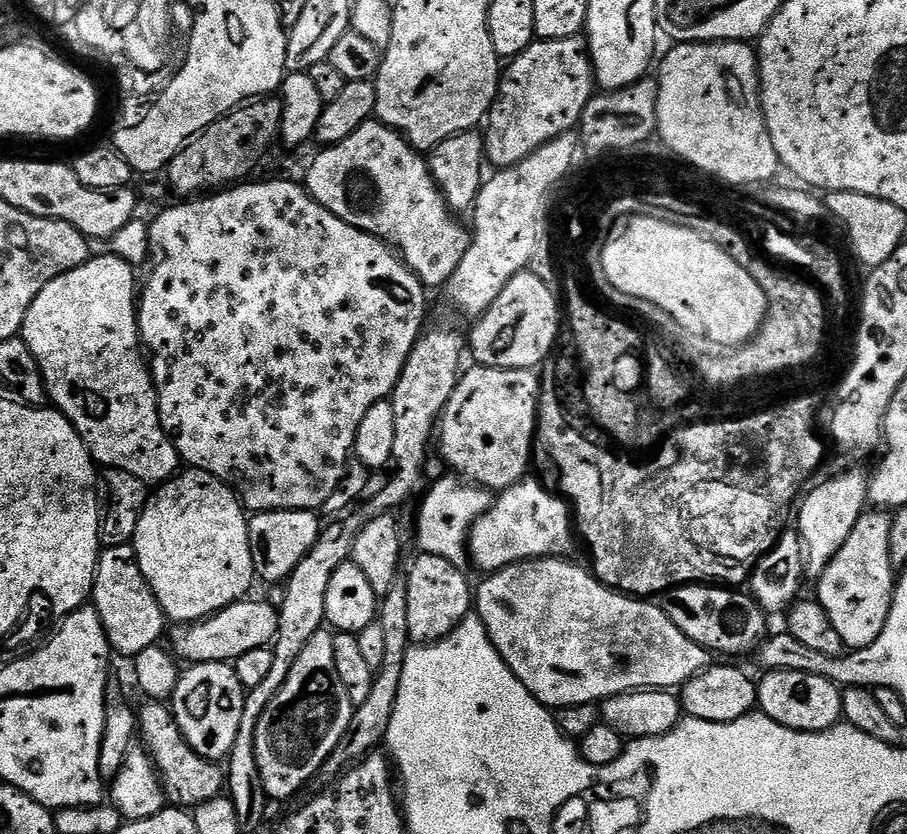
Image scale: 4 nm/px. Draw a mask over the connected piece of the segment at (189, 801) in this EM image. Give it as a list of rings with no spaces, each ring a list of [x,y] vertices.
[[[148,702],[138,712],[138,736],[152,758],[152,764],[164,785],[164,798],[181,810],[194,810],[202,802],[221,795],[226,788],[226,776],[219,763],[198,755],[186,742],[180,727],[172,717],[171,707],[164,702]]]

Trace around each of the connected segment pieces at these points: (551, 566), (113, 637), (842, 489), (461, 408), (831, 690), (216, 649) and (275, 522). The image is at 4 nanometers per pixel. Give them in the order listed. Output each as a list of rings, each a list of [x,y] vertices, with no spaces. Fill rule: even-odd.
[[[545,558],[542,560],[522,560],[519,564],[511,564],[502,569],[501,572],[494,572],[483,577],[484,581],[474,592],[474,612],[479,616],[480,621],[486,626],[490,642],[498,650],[498,654],[510,666],[510,670],[538,698],[538,702],[549,710],[565,708],[566,706],[578,706],[579,704],[591,704],[603,702],[623,692],[642,692],[646,688],[658,688],[661,690],[676,690],[693,680],[699,672],[704,671],[713,663],[713,653],[703,648],[698,642],[686,638],[674,622],[670,622],[667,614],[660,609],[659,603],[645,602],[640,598],[625,596],[613,592],[605,584],[600,583],[595,575],[587,567],[579,568],[576,564],[568,564],[564,558]]]
[[[131,544],[101,551],[100,561],[96,564],[96,581],[92,587],[90,604],[95,608],[106,630],[108,645],[117,657],[135,658],[161,643],[160,635],[164,632],[166,617],[146,578],[142,578],[142,570]]]
[[[844,472],[841,476],[836,476],[833,480],[828,480],[825,484],[820,484],[808,497],[801,499],[798,504],[798,516],[800,512],[800,542],[804,545],[804,571],[809,577],[819,578],[826,570],[826,566],[838,554],[842,548],[842,542],[850,538],[850,530],[858,522],[858,518],[864,515],[868,499],[868,480],[860,472]]]
[[[472,366],[472,369],[461,375],[460,381],[456,383],[454,394],[450,394],[450,402],[444,407],[444,415],[438,421],[438,444],[440,440],[440,452],[448,459],[448,464],[453,473],[459,474],[465,481],[471,482],[479,487],[489,490],[503,490],[519,480],[525,479],[528,468],[528,460],[534,456],[534,433],[536,431],[536,414],[538,411],[538,397],[540,395],[541,381],[536,380],[537,373],[530,368],[486,368],[483,366]]]
[[[768,670],[756,685],[758,708],[774,722],[799,732],[824,732],[842,720],[841,689],[824,676],[798,670]]]
[[[245,598],[235,600],[228,608],[215,612],[206,620],[189,622],[173,627],[170,651],[177,661],[185,665],[234,662],[250,650],[269,647],[276,639],[278,608],[275,603]]]
[[[277,508],[275,512],[255,513],[248,521],[250,558],[254,558],[257,577],[268,584],[283,585],[288,575],[310,554],[322,531],[321,517],[307,508]]]

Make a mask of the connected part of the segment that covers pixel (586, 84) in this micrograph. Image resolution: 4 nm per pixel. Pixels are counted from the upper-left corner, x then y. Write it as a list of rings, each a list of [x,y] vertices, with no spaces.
[[[583,39],[533,41],[503,69],[500,90],[482,132],[487,163],[496,170],[509,168],[563,132],[573,131],[595,88],[595,73]]]

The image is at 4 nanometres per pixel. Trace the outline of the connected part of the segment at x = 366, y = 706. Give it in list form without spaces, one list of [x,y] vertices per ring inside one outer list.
[[[397,582],[387,596],[379,601],[378,622],[382,626],[383,639],[382,666],[375,669],[366,702],[354,709],[350,726],[346,726],[346,734],[342,734],[332,756],[326,758],[320,767],[319,779],[328,780],[324,782],[339,780],[349,768],[356,767],[364,757],[372,755],[385,743],[390,718],[394,714],[394,702],[398,702],[398,686],[402,686],[402,666],[410,647],[410,605],[406,603],[407,593],[407,583]]]

